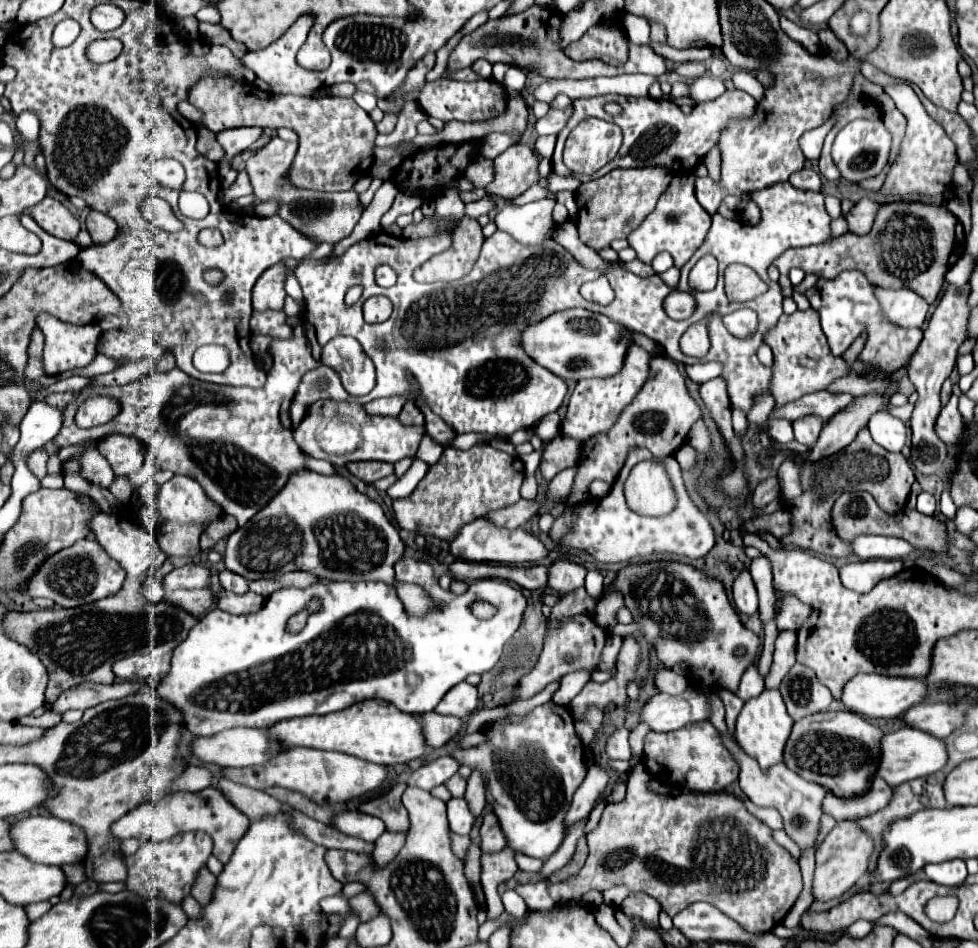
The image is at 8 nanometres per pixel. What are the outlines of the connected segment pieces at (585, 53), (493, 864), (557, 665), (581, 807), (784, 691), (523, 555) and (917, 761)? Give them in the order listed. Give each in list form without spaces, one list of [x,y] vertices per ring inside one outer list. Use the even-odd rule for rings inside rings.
[[[615,17],[619,29],[605,29],[593,25],[581,39],[567,45],[565,53],[575,61],[585,59],[599,59],[613,67],[621,65],[627,57],[627,37],[621,27],[621,17]]]
[[[509,849],[501,853],[483,853],[481,855],[481,885],[487,899],[487,919],[495,919],[503,913],[501,897],[497,895],[499,883],[511,879],[517,873],[517,863]]]
[[[581,613],[577,617],[569,617],[569,621],[563,621],[563,625],[555,633],[545,637],[545,645],[543,645],[543,651],[541,651],[541,657],[539,657],[537,665],[533,667],[533,671],[529,675],[525,675],[519,681],[517,699],[527,699],[527,697],[537,695],[549,683],[559,681],[567,673],[573,673],[573,671],[593,671],[601,663],[601,653],[603,653],[603,647],[605,647],[607,639],[609,639],[609,633],[603,631],[595,623],[595,619],[591,615],[583,615]],[[565,655],[573,655],[575,661],[573,663],[565,663],[563,661]]]
[[[589,765],[587,769],[587,777],[585,781],[581,783],[581,787],[575,791],[573,795],[573,803],[567,811],[567,817],[565,817],[565,825],[581,819],[581,817],[587,817],[593,807],[597,805],[597,801],[605,795],[607,791],[607,785],[609,785],[609,773],[605,767],[601,765]]]
[[[795,663],[795,667],[787,673],[779,691],[793,721],[799,721],[801,717],[813,713],[821,713],[833,701],[833,695],[817,681],[815,673],[799,663]]]
[[[477,519],[463,525],[461,533],[451,541],[451,553],[457,559],[465,561],[485,561],[485,563],[501,563],[501,565],[523,565],[523,563],[537,563],[549,555],[549,549],[543,545],[539,535],[517,529],[495,529],[495,525],[487,519]]]
[[[903,727],[899,731],[887,733],[881,741],[881,749],[883,749],[883,757],[877,769],[877,777],[885,779],[889,785],[901,785],[905,781],[937,773],[941,767],[945,767],[947,757],[949,757],[943,739],[933,737],[931,733],[915,729],[915,727]]]

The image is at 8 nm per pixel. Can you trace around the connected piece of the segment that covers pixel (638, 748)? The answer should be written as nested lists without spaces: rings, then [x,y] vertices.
[[[639,723],[633,731],[631,731],[631,737],[629,737],[629,743],[631,743],[631,749],[633,749],[633,759],[631,759],[631,767],[643,757],[643,745],[645,745],[645,735],[651,733],[651,729],[645,725],[645,723]]]

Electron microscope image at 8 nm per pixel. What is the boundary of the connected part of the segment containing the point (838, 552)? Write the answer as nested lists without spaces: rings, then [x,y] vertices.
[[[865,427],[857,433],[855,441],[847,445],[847,455],[843,449],[827,459],[805,465],[803,495],[785,505],[785,509],[793,517],[793,531],[787,537],[783,537],[781,543],[795,545],[801,549],[811,549],[821,555],[845,557],[849,553],[849,543],[841,541],[829,527],[831,507],[835,499],[845,491],[861,489],[861,491],[869,491],[885,513],[899,513],[905,509],[903,505],[907,503],[913,483],[915,483],[915,475],[913,475],[911,463],[901,453],[889,453],[887,449],[877,445],[871,439],[869,429]]]

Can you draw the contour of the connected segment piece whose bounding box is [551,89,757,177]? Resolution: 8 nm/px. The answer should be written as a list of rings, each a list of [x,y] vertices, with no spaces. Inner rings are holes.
[[[729,89],[725,91],[721,97],[717,97],[715,101],[709,103],[699,103],[693,107],[691,113],[683,113],[679,111],[677,105],[667,103],[667,101],[659,101],[659,99],[651,99],[651,97],[617,97],[617,95],[607,95],[607,97],[589,97],[589,99],[575,99],[573,101],[573,117],[569,119],[569,125],[565,125],[565,129],[557,135],[557,145],[555,145],[555,153],[553,153],[553,169],[559,175],[569,175],[571,171],[565,167],[561,153],[563,153],[563,145],[567,135],[571,133],[571,129],[587,119],[587,117],[599,117],[611,123],[617,123],[623,131],[623,145],[617,153],[617,157],[613,161],[609,161],[601,173],[597,173],[597,177],[607,175],[609,171],[617,169],[617,167],[665,167],[671,169],[673,173],[691,173],[699,159],[717,143],[719,139],[719,131],[725,127],[727,119],[731,117],[749,117],[755,111],[757,101],[747,95],[745,91],[739,89]],[[607,101],[615,101],[623,107],[623,113],[619,117],[611,117],[603,111],[603,105]]]

